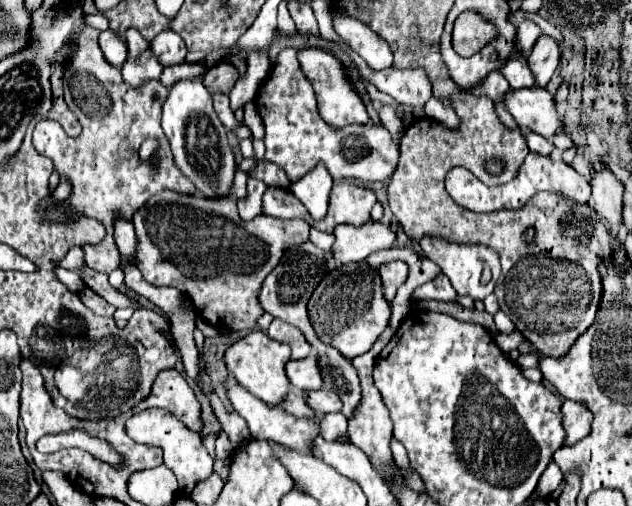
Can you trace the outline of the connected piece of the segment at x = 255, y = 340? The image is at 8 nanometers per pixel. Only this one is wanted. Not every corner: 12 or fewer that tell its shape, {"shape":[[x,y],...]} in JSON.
{"shape":[[260,330],[224,354],[228,372],[270,406],[290,392],[290,346]]}

